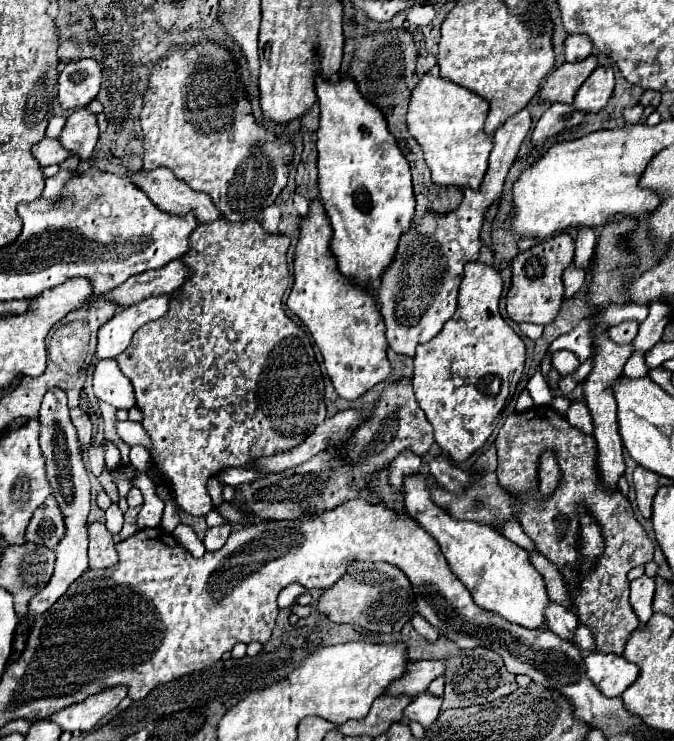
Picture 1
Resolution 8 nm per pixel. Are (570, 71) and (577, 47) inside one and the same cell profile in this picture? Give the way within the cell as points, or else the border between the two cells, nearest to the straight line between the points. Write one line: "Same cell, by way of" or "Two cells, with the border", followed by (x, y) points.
Two cells, with the border (566, 61), (578, 62), (587, 59), (589, 56), (595, 54)

